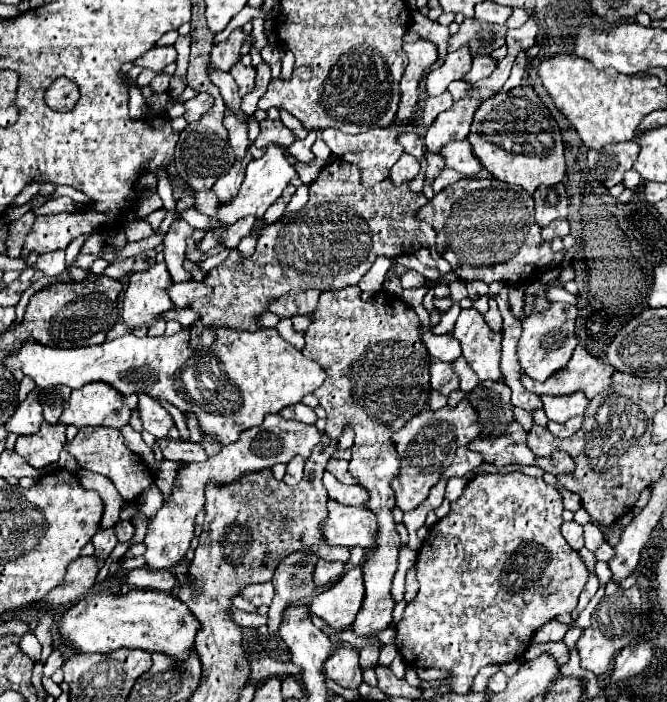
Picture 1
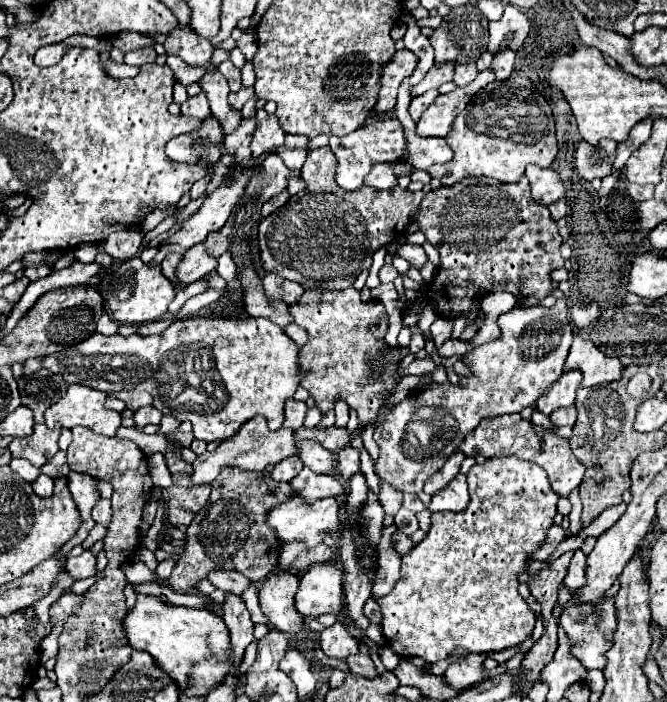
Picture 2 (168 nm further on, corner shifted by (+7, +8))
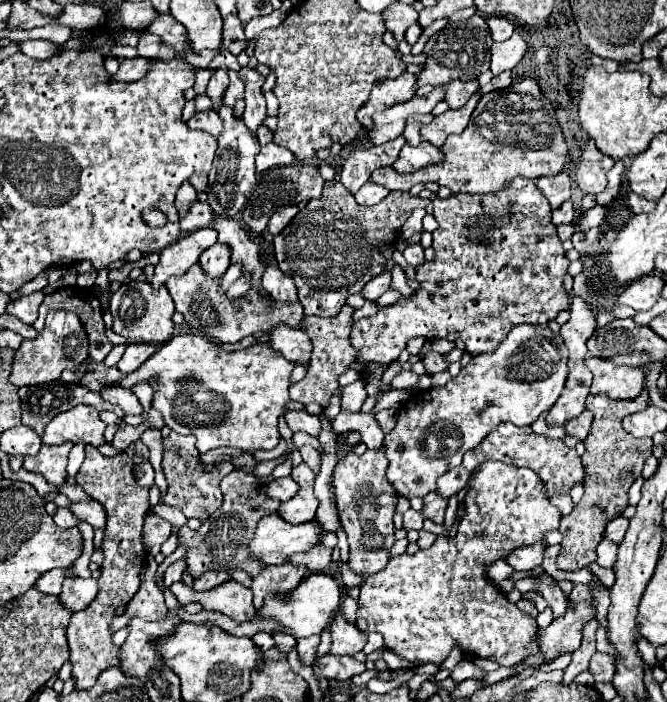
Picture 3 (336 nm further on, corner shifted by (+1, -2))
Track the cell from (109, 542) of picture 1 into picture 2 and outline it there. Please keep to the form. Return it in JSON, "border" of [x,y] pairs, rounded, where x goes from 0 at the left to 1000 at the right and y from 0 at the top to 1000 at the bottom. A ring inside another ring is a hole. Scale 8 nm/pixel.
{"border":[[[126,782],[120,793],[102,793],[99,796],[99,811],[108,825],[129,825],[144,816],[144,791],[138,782]]]}

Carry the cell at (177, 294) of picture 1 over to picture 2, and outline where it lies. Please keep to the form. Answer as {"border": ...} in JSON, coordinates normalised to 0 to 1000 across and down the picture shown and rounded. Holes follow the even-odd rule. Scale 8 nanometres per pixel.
{"border":[[[291,349],[279,358],[276,369],[270,372],[270,377],[264,383],[264,403],[279,409],[279,406],[303,397],[306,392],[312,392],[318,383],[324,383],[324,377],[327,377],[327,372],[309,360],[306,349]]]}

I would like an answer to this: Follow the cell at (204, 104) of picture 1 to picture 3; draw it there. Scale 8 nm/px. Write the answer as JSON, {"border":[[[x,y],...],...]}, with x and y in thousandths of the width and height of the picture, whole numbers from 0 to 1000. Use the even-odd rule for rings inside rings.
{"border":[[[306,158],[306,161],[294,161],[282,172],[282,181],[297,187],[312,187],[318,195],[327,195],[333,187],[333,170],[327,167],[324,158]]]}

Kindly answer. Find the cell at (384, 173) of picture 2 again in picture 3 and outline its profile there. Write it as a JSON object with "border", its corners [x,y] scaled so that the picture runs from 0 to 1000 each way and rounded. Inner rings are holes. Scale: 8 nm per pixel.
{"border":[[[552,258],[552,261],[546,261],[546,264],[540,266],[540,272],[531,275],[531,283],[534,283],[534,289],[540,289],[540,292],[564,292],[564,289],[570,289],[582,275],[585,275],[582,269],[570,266],[570,264],[558,261],[558,258]]]}

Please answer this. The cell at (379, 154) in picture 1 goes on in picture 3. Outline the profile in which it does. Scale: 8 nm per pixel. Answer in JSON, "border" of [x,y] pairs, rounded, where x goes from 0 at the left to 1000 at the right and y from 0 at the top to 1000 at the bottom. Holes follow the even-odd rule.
{"border":[[[597,195],[591,201],[582,201],[567,209],[552,209],[552,212],[534,212],[519,232],[513,235],[510,246],[510,261],[534,275],[558,249],[561,241],[588,235],[597,226],[600,212],[606,209],[606,195]]]}

